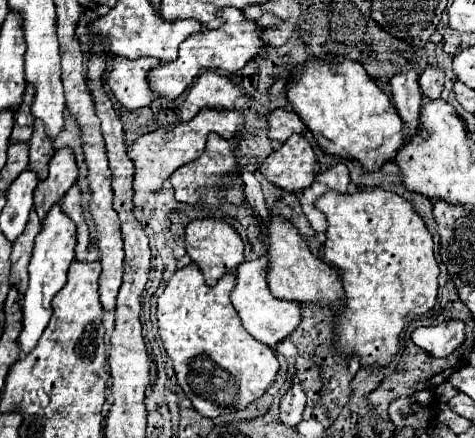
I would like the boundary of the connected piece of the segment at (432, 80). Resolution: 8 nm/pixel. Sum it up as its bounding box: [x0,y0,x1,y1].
[419,67,445,101]

